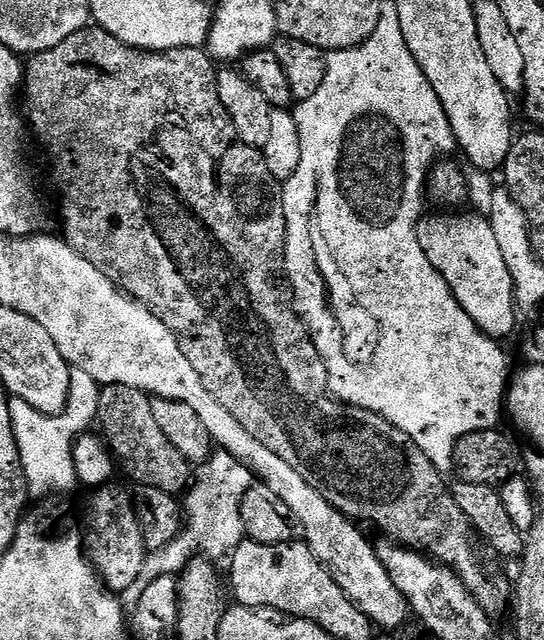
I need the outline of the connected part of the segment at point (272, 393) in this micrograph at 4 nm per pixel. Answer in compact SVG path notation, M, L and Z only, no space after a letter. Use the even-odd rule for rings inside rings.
M89 26L66 38L66 42L58 42L58 46L50 50L35 53L29 60L32 61L29 64L27 61L22 72L22 104L26 109L26 124L27 127L28 124L32 127L33 134L40 139L41 146L52 159L52 176L60 191L60 220L64 223L62 236L68 245L82 254L86 262L98 266L98 270L102 270L106 278L114 281L129 296L145 304L176 335L182 354L190 358L190 366L198 370L198 378L202 378L206 390L210 390L210 394L214 394L214 398L218 398L218 402L222 402L222 406L226 406L226 410L230 410L230 414L234 414L234 418L238 418L238 422L242 422L242 426L246 426L246 430L250 430L250 434L254 434L254 438L258 438L258 442L266 446L266 450L274 450L278 458L283 458L289 466L294 466L294 470L298 470L298 474L302 474L302 478L306 478L306 482L314 486L314 490L318 490L318 494L322 494L326 502L333 504L349 520L361 525L373 524L378 531L384 532L380 534L387 539L403 544L406 548L414 548L444 567L451 568L472 591L472 597L480 603L487 616L499 618L507 608L509 611L510 601L514 596L513 585L488 576L476 553L476 544L472 541L474 529L460 509L457 497L450 491L449 485L444 485L445 477L432 465L430 458L426 458L426 454L418 450L410 434L402 434L402 430L398 430L398 426L394 426L384 416L368 409L347 408L330 394L329 365L324 365L324 360L308 333L308 324L293 305L293 291L285 273L287 222L281 181L270 174L270 166L266 166L263 151L246 146L246 142L238 138L234 122L226 106L222 106L222 98L218 98L218 68L213 57L203 47L145 52L143 48L131 48L102 27Z

